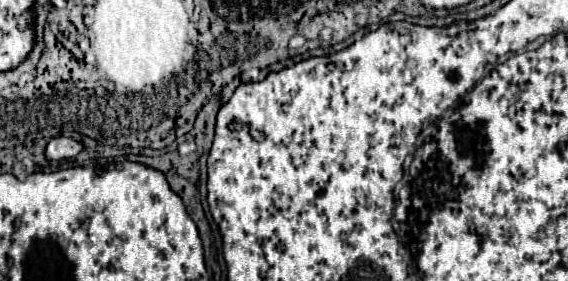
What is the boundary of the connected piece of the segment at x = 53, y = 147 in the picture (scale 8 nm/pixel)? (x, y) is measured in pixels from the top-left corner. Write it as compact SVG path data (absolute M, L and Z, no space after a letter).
M52 138L46 146L46 160L66 160L74 158L82 146L72 138Z

